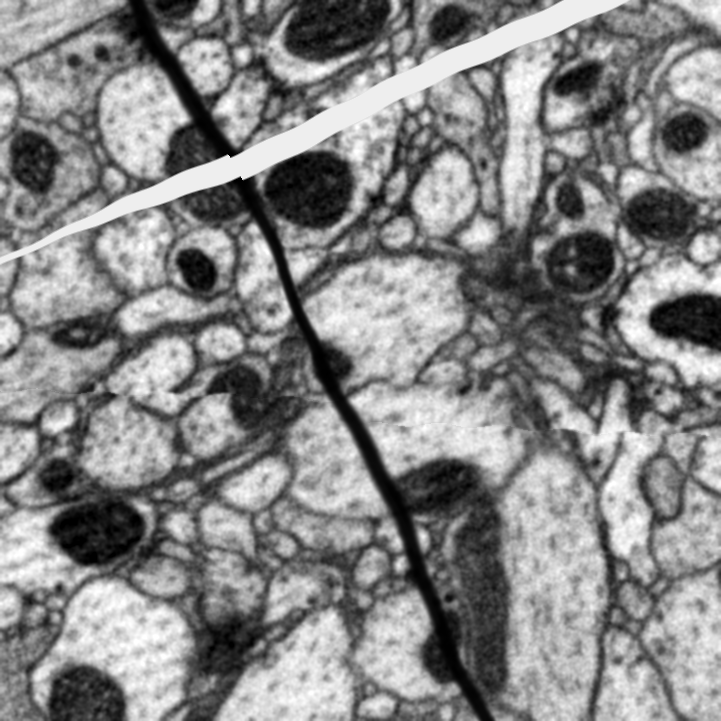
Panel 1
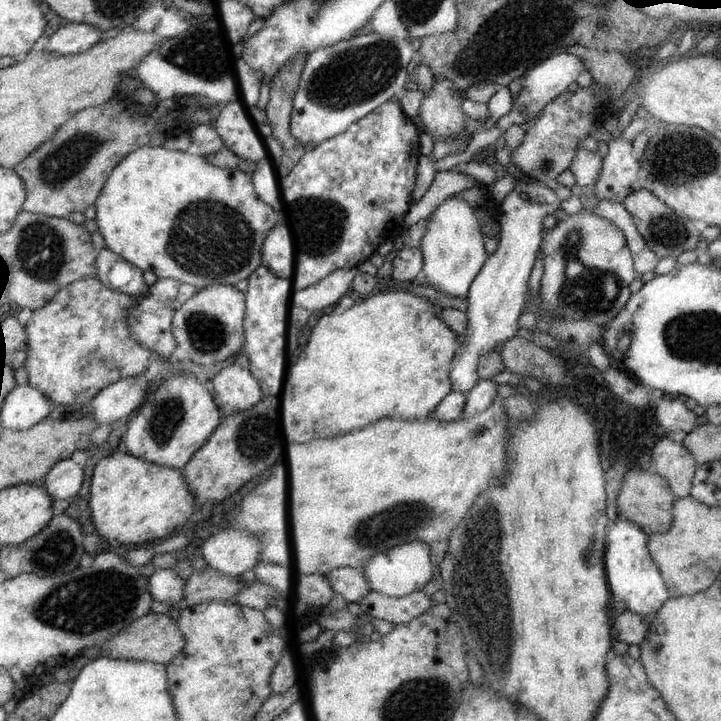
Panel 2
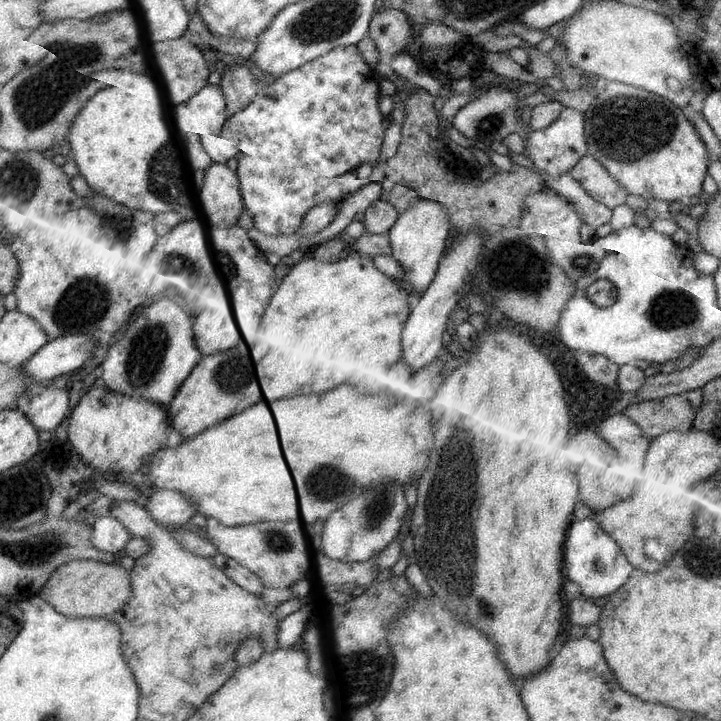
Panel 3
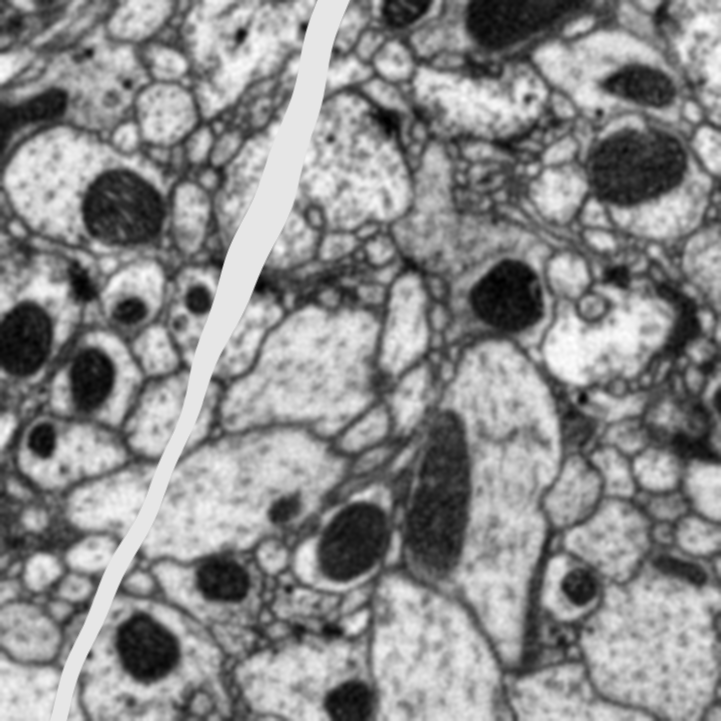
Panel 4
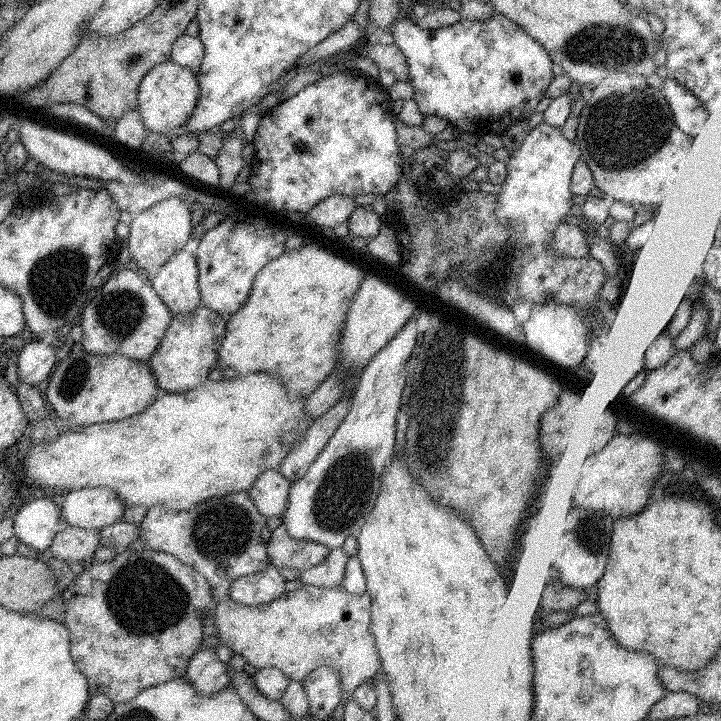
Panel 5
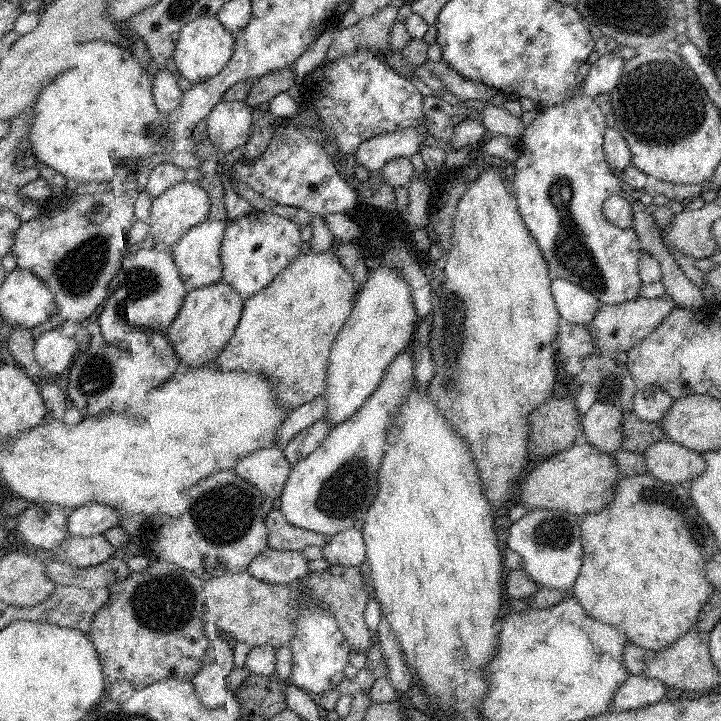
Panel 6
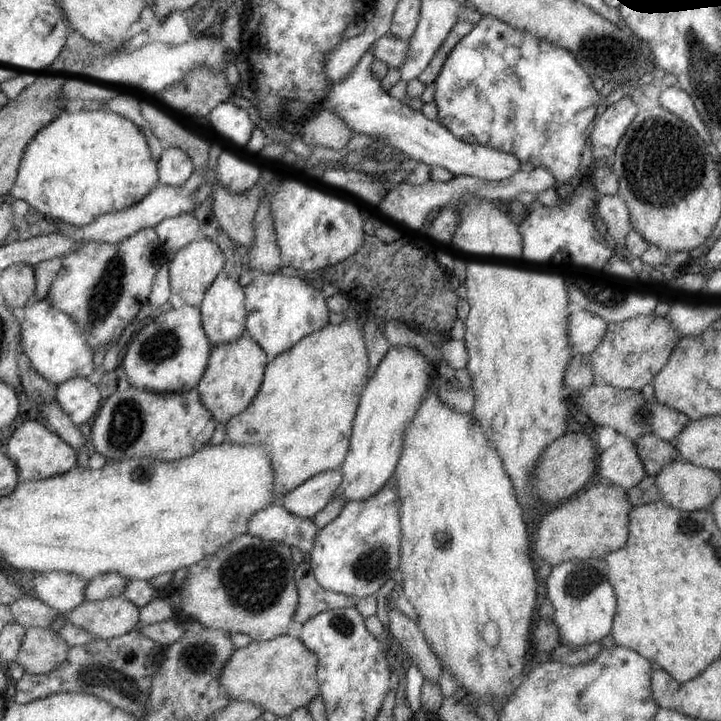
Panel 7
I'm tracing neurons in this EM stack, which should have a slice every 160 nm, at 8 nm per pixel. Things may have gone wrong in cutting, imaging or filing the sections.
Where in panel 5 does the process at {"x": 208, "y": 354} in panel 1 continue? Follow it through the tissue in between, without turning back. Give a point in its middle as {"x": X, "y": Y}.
{"x": 178, "y": 282}

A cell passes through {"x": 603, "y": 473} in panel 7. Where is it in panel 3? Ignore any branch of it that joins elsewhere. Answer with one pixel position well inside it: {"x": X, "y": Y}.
{"x": 618, "y": 429}

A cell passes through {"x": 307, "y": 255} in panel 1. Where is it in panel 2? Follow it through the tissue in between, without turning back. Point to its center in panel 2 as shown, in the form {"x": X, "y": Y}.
{"x": 322, "y": 294}

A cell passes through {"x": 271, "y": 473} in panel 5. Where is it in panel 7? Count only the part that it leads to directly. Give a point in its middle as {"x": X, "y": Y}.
{"x": 275, "y": 523}

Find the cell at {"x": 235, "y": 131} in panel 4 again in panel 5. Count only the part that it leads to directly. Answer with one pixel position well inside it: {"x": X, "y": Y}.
{"x": 230, "y": 160}

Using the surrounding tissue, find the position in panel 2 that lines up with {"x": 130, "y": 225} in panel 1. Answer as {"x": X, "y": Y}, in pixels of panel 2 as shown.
{"x": 133, "y": 296}

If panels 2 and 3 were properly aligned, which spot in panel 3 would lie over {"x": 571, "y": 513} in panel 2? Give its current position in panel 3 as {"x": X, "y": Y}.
{"x": 544, "y": 485}

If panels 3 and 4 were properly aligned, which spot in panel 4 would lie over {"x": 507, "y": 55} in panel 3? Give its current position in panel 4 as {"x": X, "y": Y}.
{"x": 517, "y": 95}

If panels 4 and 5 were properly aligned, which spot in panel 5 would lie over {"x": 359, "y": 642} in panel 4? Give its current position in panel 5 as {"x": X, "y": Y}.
{"x": 366, "y": 590}

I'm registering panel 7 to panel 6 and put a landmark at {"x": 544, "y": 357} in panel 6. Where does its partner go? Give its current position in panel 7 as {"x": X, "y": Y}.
{"x": 571, "y": 391}

